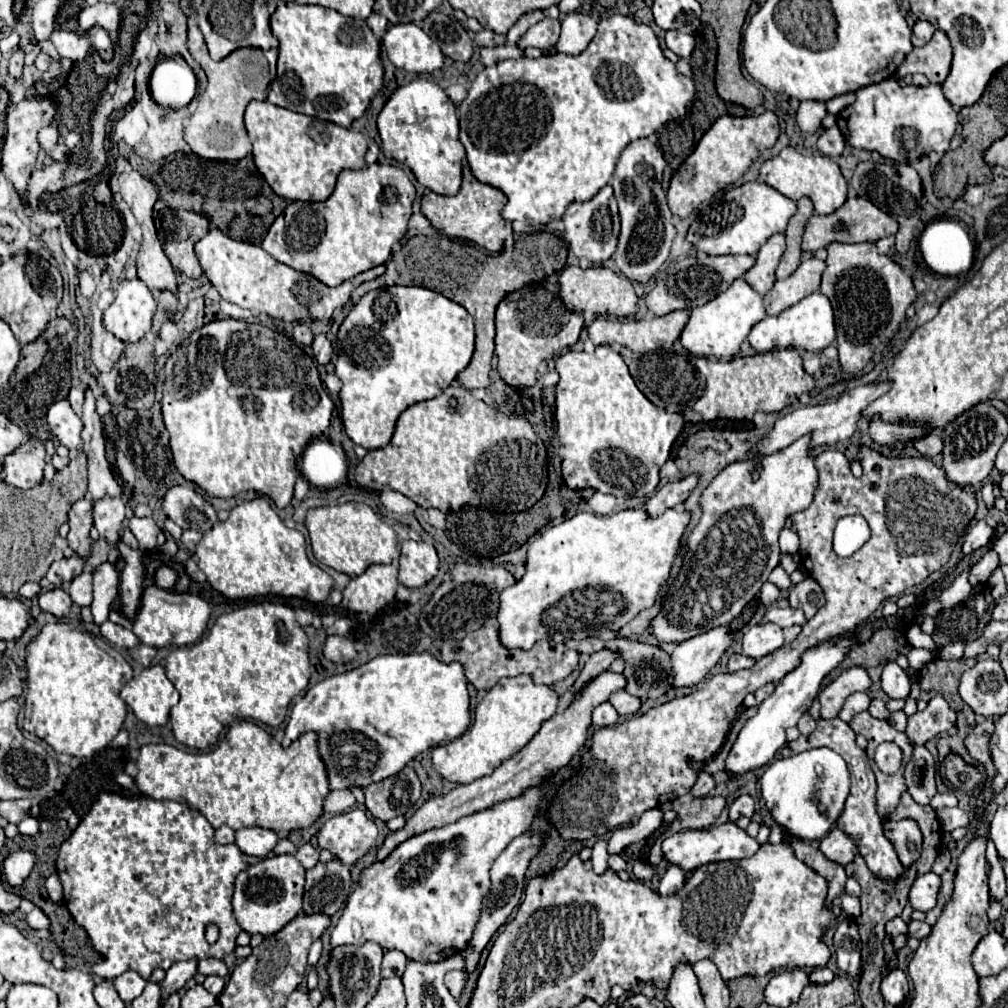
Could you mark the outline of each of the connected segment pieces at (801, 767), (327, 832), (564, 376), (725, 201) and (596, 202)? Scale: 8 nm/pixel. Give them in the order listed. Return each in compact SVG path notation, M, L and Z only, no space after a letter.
M816 747L786 759L776 759L764 771L760 791L774 823L778 823L792 837L818 841L836 825L842 813L844 801L850 793L850 773L844 759L836 751Z
M360 807L334 815L318 831L318 843L346 865L362 859L376 843L378 827Z
M608 345L596 347L596 351L594 351L592 355L588 355L588 353L584 353L584 351L582 351L582 353L568 351L568 353L564 353L564 355L560 355L560 357L556 359L556 371L560 373L560 381L558 381L558 385L556 385L554 417L556 417L558 455L560 455L560 459L562 459L562 479L564 479L564 483L566 483L570 489L576 489L576 491L580 491L580 489L584 489L584 487L592 487L592 489L596 489L596 491L600 491L600 493L608 493L608 495L614 495L614 497L640 497L640 499L648 497L648 495L658 487L658 471L660 471L660 467L669 459L672 445L676 437L678 437L678 433L680 433L682 427L684 427L682 415L678 415L678 413L668 413L668 411L658 409L656 405L652 405L652 403L640 393L640 389L636 387L636 383L634 383L634 379L630 377L628 367L626 367L626 363L622 361L620 353L614 351L614 349L608 347Z
M744 183L732 191L718 191L710 201L702 203L696 219L692 221L686 239L708 255L756 255L758 249L776 233L784 233L788 219L796 213L796 203L766 183Z
M606 185L596 197L592 197L590 201L584 203L570 203L562 221L564 221L564 239L568 241L570 249L574 251L576 257L586 257L590 263L602 263L606 259L612 257L612 253L616 251L616 229L618 229L618 221L610 211L610 201L612 201L612 187Z

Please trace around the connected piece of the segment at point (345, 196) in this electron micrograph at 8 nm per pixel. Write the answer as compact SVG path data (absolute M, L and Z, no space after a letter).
M374 163L360 171L342 171L338 175L338 183L334 193L320 205L320 209L314 209L308 203L294 201L290 203L270 225L262 249L270 253L276 261L308 273L322 281L328 287L338 287L342 281L352 279L354 275L368 271L376 265L382 265L392 255L392 245L401 240L407 232L407 224L411 216L410 205L413 204L414 185L408 179L408 173L398 165L388 163Z

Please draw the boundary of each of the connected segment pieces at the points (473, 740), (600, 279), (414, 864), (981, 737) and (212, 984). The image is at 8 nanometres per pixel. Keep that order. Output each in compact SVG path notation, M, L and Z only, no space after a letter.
M528 675L500 679L476 705L474 721L466 733L432 749L434 769L446 781L460 785L490 775L502 761L516 755L538 733L540 725L556 713L558 699L560 695L552 687L536 685Z
M566 267L560 275L560 297L564 305L574 313L592 311L596 315L616 315L616 317L634 315L638 301L632 283L606 267L588 267L588 269Z
M550 773L542 779L542 783L524 789L524 793L518 797L496 803L492 809L484 809L480 813L462 817L456 823L418 833L400 843L384 861L376 861L362 869L354 893L348 897L344 911L332 929L330 945L362 945L366 941L374 941L382 949L404 951L412 961L444 961L446 957L462 951L472 939L476 921L480 921L482 899L490 889L488 873L494 859L538 817L540 803L554 775L556 773Z
M986 721L980 727L976 727L972 735L966 739L966 747L968 747L968 753L986 767L986 771L996 773L996 767L992 765L992 757L988 753L988 737L992 737L992 729L994 729L992 721Z
M210 975L210 977L206 977L206 981L204 981L204 987L212 993L212 995L220 995L220 991L224 989L224 979L222 977L214 977L214 975Z

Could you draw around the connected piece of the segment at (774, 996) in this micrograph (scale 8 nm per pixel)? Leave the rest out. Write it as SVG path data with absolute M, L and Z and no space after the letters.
M786 969L778 971L770 983L766 985L764 999L774 1007L788 1007L798 1001L802 989L808 985L808 973L802 969Z

